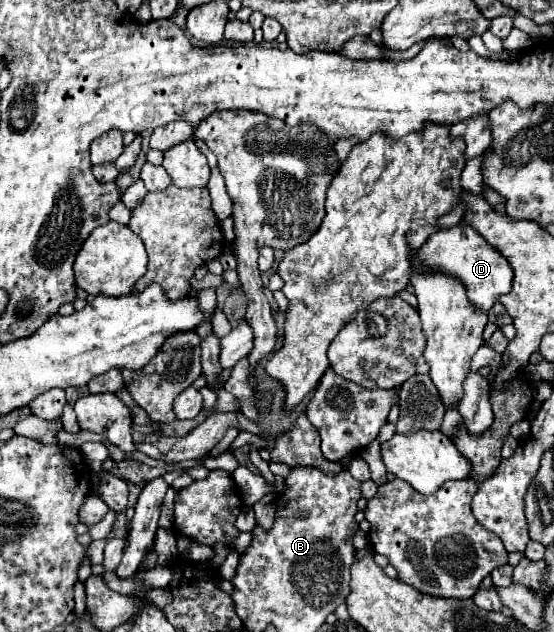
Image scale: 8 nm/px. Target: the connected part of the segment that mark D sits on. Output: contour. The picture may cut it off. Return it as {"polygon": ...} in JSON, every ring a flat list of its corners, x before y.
{"polygon":[[459,223,447,231,437,231,423,243,423,247,411,259,411,275,423,273,445,273,459,279,467,289,469,303,473,309,479,309,479,313,491,311,501,293,511,291,513,281,513,269,509,267,507,259,503,259,503,255,495,251,487,241,483,243,479,233,465,223]]}

